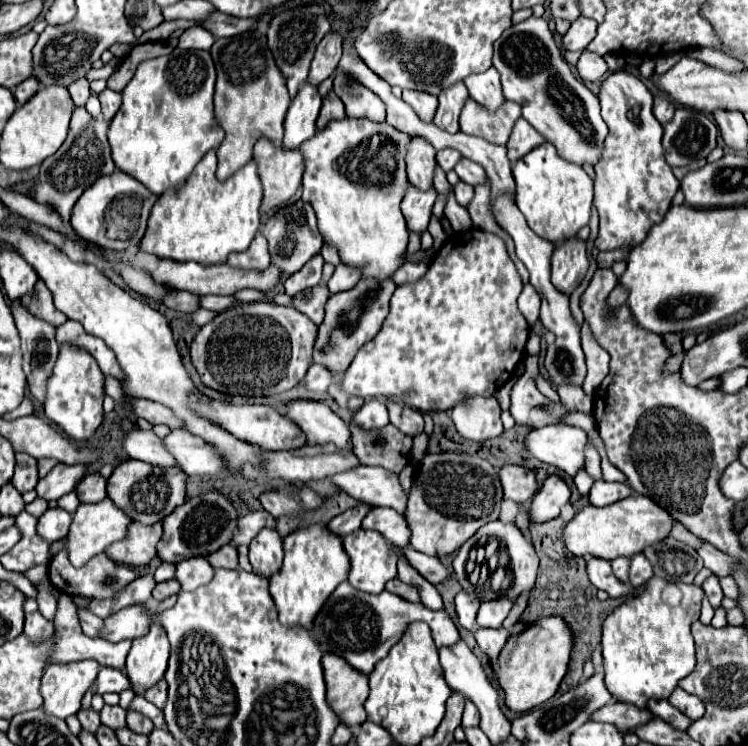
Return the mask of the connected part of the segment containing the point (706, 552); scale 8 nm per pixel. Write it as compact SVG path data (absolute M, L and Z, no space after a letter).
M702 542L700 548L696 548L696 552L704 560L704 566L708 570L712 570L716 576L730 576L730 572L732 572L732 558L730 556L726 556L724 552L720 552L718 548L714 548L708 542Z

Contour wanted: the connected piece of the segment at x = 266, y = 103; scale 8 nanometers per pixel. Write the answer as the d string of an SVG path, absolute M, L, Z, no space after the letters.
M248 30L240 36L232 38L218 38L210 48L212 60L216 62L216 92L214 92L214 114L218 124L224 128L226 136L216 150L218 154L218 172L216 176L220 180L226 180L230 174L234 174L238 168L242 168L246 162L252 160L252 148L258 138L266 136L268 140L280 144L282 142L282 124L286 110L290 106L290 94L284 86L284 74L280 74L278 66L274 64L272 52L266 44L266 34L260 34L256 30Z

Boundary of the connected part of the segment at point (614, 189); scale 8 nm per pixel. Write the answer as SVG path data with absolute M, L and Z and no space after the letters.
M628 70L612 72L602 82L598 98L600 98L602 118L610 132L608 132L608 138L604 140L604 154L600 156L600 162L594 166L594 170L596 170L594 206L600 214L600 234L594 244L598 250L618 250L618 248L640 244L646 238L648 230L654 224L662 222L680 182L676 180L676 176L672 174L672 168L664 160L664 150L660 144L662 126L652 114L652 94L642 84L642 80L638 80L636 74L628 72Z

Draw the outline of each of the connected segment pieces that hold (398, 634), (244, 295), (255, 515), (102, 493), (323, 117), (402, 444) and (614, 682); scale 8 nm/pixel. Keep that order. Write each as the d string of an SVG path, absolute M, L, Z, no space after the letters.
M342 582L332 592L332 596L328 598L328 604L316 616L314 636L322 652L332 652L336 656L342 656L356 670L370 674L376 662L382 660L390 652L390 648L404 636L408 624L412 622L426 622L430 626L436 648L454 646L456 642L460 642L460 634L444 610L438 610L438 612L428 610L422 604L408 602L386 590L376 596L366 594L362 590L352 588L348 582Z
M243 289L234 294L234 298L240 303L251 303L261 301L265 297L265 293L255 289Z
M266 510L250 512L250 514L246 514L246 516L240 516L238 528L236 528L234 538L232 538L232 546L250 544L252 538L254 538L262 528L274 528L274 530L276 530L276 518L272 518L272 514L268 514Z
M92 472L92 474L86 474L80 484L76 486L76 494L78 494L78 500L80 502L86 502L86 504L96 504L96 502L102 502L108 494L106 494L106 478L98 472Z
M334 90L328 92L328 96L324 98L322 102L322 110L320 110L320 116L316 120L316 126L322 130L330 120L336 120L336 118L344 118L344 104L342 100L334 94Z
M354 418L350 420L352 430L352 444L354 454L358 456L360 464L368 466L382 466L394 474L402 472L408 464L408 454L412 450L412 436L400 434L396 426L388 424L380 430L364 430L354 426Z
M652 578L640 596L628 598L604 620L604 682L618 702L646 708L650 700L666 700L678 682L692 674L696 656L690 626L700 616L702 598L704 592L696 584Z

